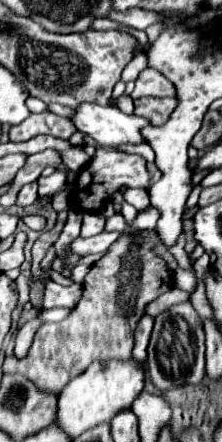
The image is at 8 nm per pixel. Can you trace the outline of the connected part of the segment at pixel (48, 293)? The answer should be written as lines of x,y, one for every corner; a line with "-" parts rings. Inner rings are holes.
47,281
47,289
45,289
45,299
43,299
43,307
45,309
53,309
59,305
69,305
71,309
77,305
77,301
81,299
81,285
73,283
69,287
59,285
55,281

